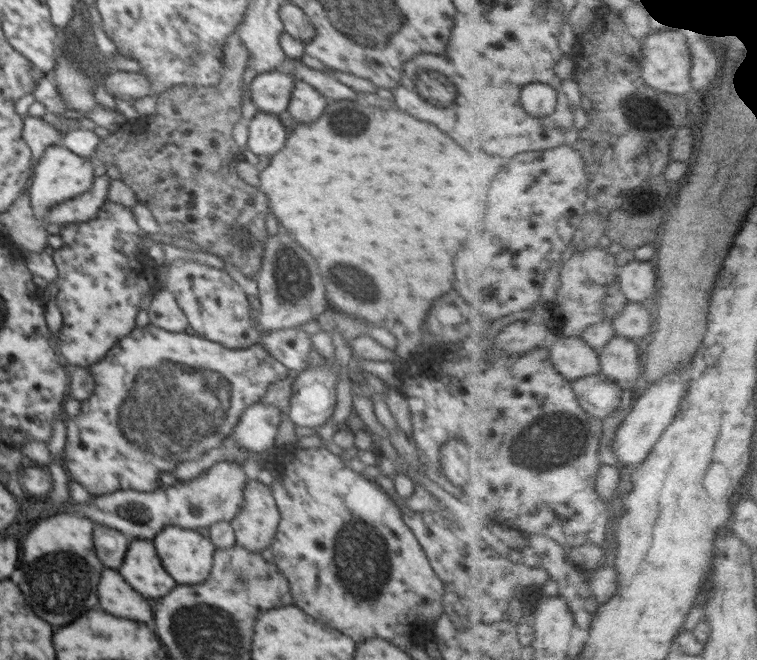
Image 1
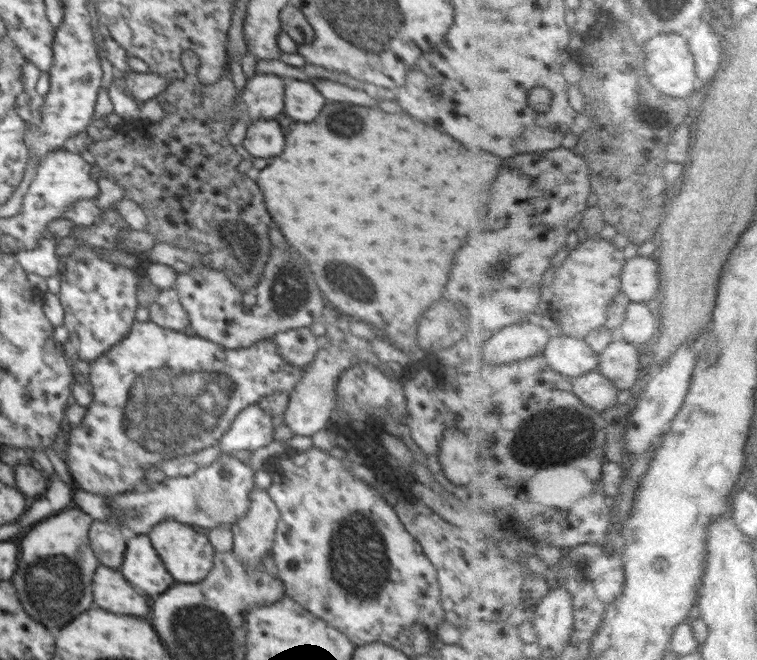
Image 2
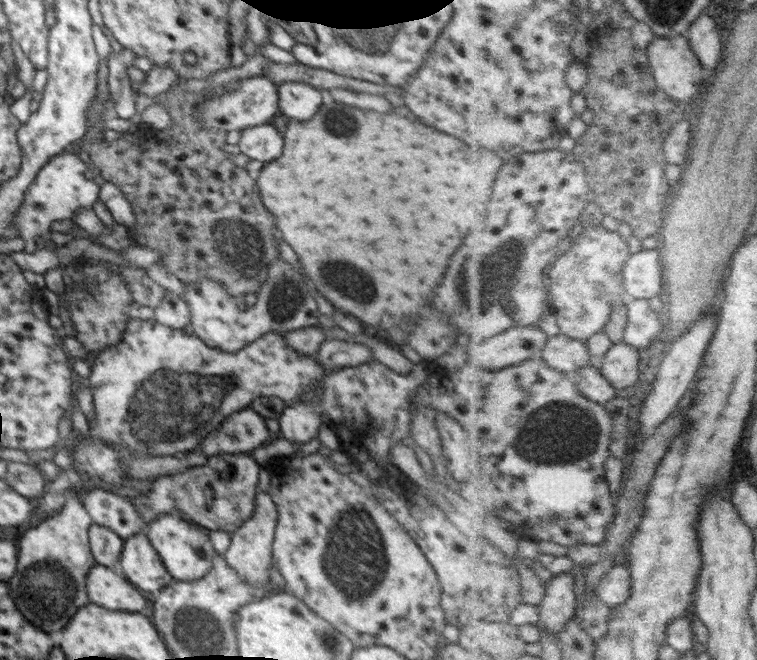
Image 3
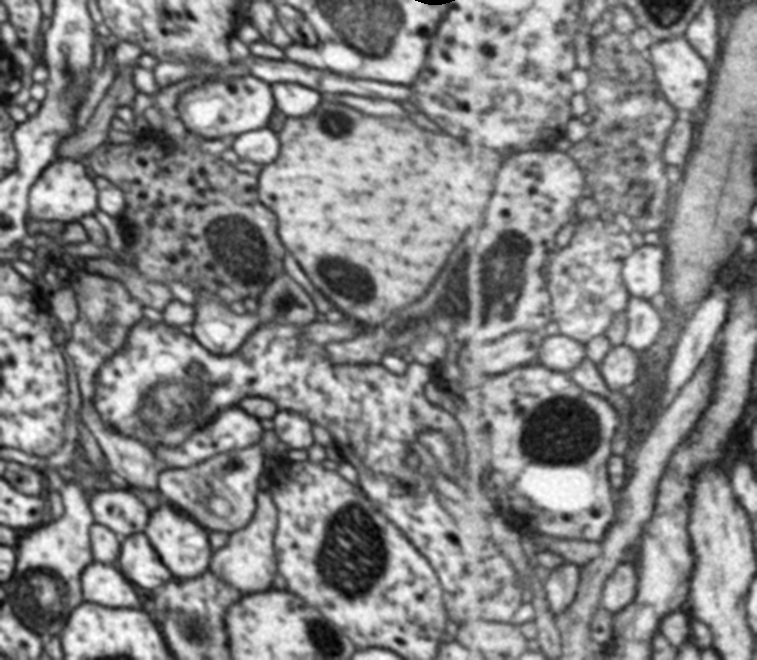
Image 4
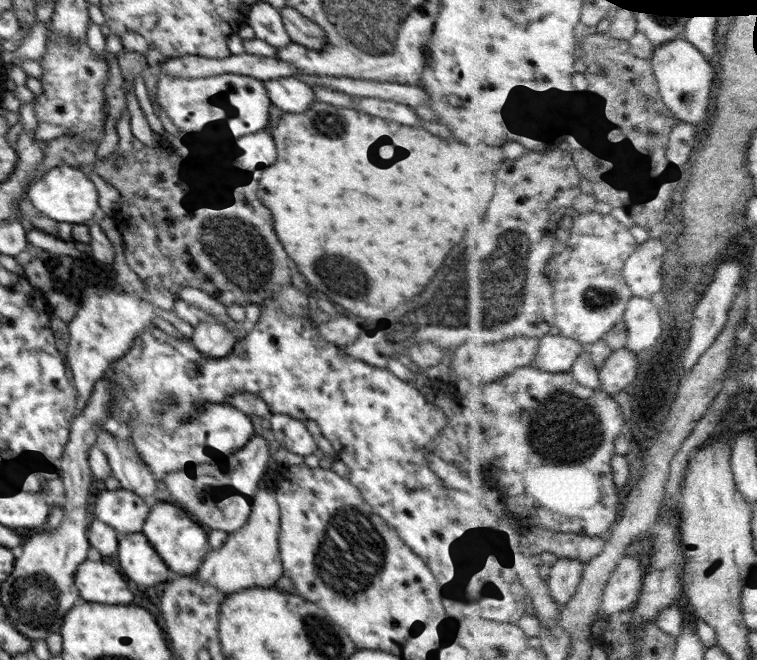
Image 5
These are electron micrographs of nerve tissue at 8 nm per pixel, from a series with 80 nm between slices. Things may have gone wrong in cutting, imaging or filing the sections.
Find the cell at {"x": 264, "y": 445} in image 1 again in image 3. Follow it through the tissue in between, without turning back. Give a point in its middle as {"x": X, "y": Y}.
{"x": 247, "y": 431}

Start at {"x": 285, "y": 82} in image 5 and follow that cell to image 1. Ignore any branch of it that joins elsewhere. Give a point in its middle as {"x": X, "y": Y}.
{"x": 306, "y": 105}

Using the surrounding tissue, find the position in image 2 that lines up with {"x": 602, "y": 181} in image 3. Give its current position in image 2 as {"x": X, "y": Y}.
{"x": 602, "y": 181}

